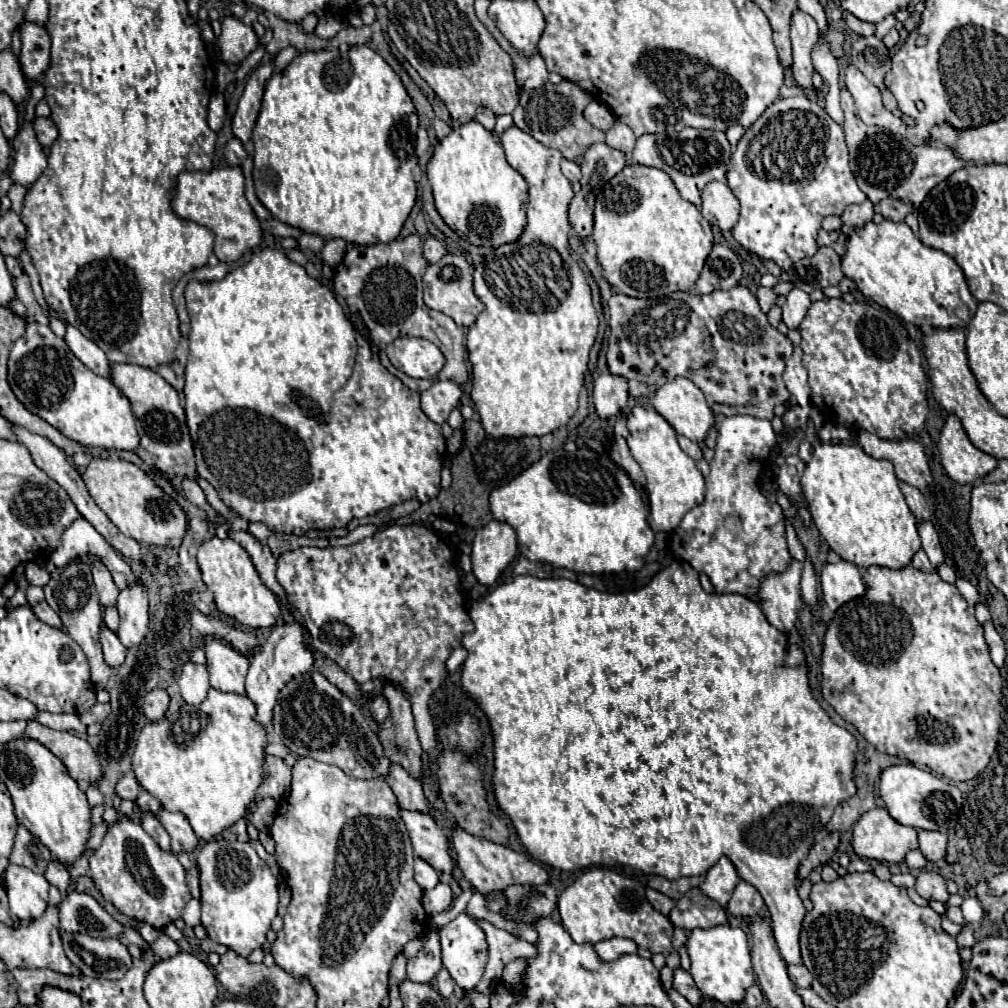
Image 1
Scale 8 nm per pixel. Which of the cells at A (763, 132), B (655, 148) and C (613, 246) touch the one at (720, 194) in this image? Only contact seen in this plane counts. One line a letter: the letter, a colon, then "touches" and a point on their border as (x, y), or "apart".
A: touches (738, 203)
B: touches (704, 186)
C: touches (706, 218)

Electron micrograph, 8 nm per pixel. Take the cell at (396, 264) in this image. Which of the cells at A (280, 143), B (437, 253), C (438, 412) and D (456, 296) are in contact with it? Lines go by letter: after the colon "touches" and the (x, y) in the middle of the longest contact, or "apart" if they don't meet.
A: touches (373, 243)
B: touches (423, 253)
C: touches (449, 380)
D: touches (432, 308)

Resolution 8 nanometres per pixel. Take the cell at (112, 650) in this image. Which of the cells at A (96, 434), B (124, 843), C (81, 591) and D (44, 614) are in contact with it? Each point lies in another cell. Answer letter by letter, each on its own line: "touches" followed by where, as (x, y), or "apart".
A: apart
B: apart
C: touches (102, 649)
D: apart

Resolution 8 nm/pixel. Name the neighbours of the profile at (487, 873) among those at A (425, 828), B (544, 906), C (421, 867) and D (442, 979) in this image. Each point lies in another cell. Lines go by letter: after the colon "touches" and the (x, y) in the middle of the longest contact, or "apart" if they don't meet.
A: touches (451, 853)
B: touches (524, 883)
C: apart
D: apart

